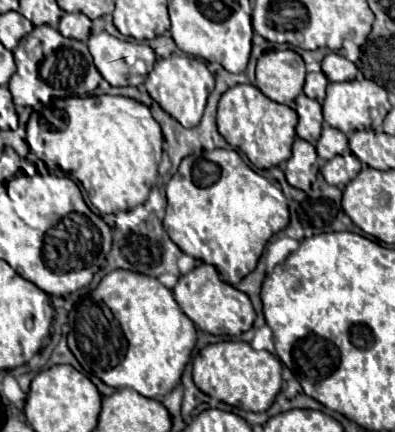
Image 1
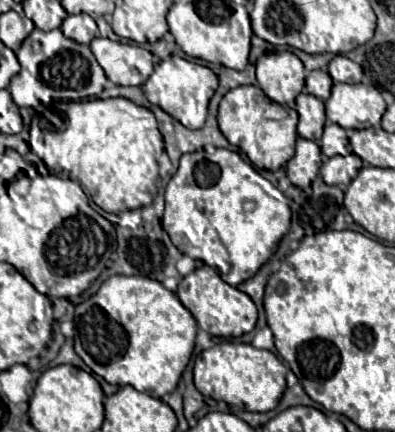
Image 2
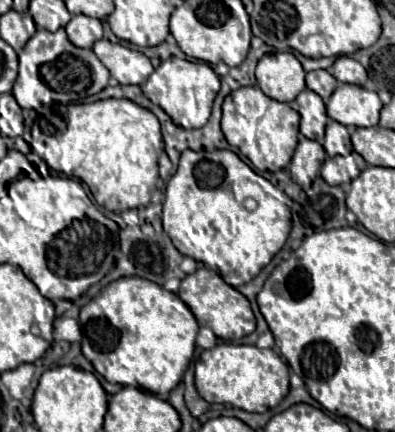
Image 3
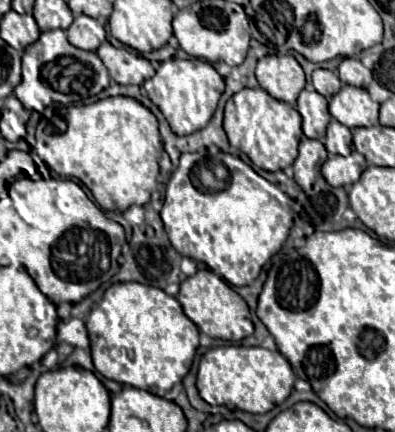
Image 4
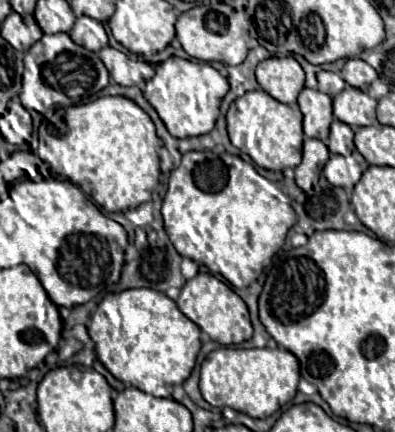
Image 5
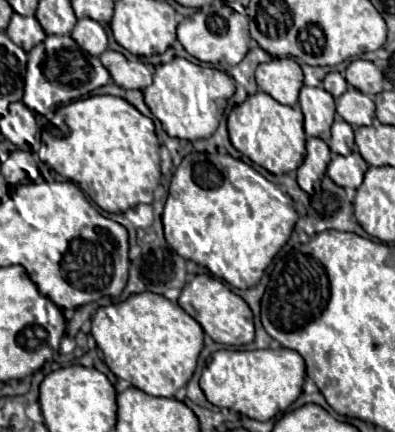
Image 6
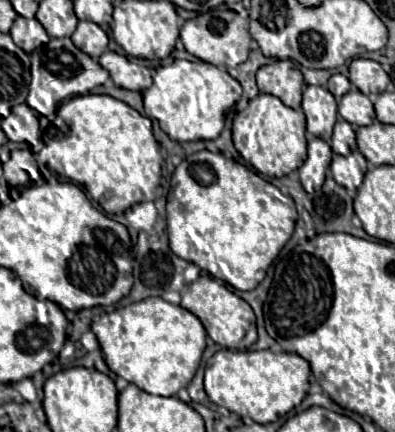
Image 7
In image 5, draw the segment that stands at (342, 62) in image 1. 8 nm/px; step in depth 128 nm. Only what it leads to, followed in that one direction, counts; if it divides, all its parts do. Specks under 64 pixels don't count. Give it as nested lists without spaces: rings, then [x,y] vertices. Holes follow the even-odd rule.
[[[350,58],[350,60],[346,60],[346,64],[344,64],[340,76],[342,76],[350,86],[360,88],[362,92],[368,92],[370,82],[378,78],[376,70],[374,70],[370,64],[366,64],[364,60],[360,60],[360,58]]]

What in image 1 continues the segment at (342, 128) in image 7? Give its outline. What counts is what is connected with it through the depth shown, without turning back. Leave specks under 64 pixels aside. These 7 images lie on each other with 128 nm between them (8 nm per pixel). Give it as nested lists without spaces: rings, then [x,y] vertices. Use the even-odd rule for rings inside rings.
[[[324,124],[322,126],[322,136],[320,136],[318,144],[316,144],[316,152],[324,160],[330,160],[330,158],[334,158],[338,154],[342,154],[342,156],[344,154],[350,154],[348,138],[340,130]]]

